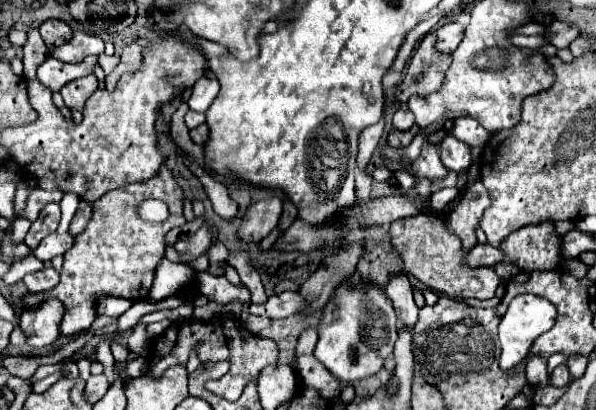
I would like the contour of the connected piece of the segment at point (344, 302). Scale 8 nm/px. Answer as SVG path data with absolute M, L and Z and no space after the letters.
M353 272L335 288L323 308L321 322L317 326L319 340L315 348L315 358L329 372L333 372L343 386L371 376L383 368L385 358L393 352L397 340L395 322L397 314L385 290L369 278L363 278L359 272Z

